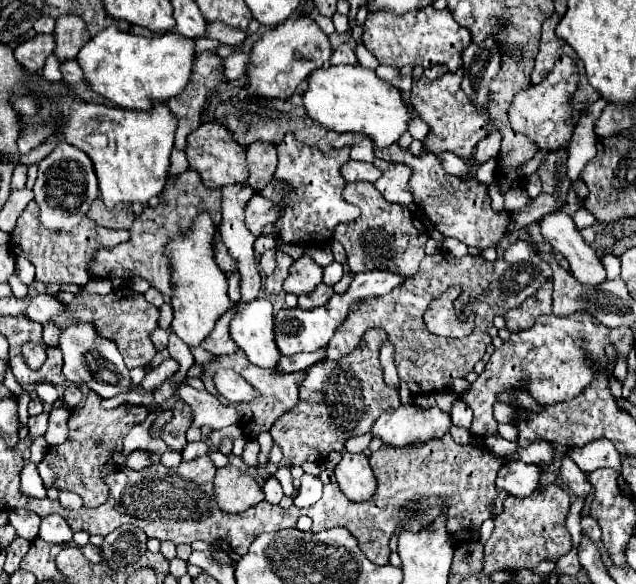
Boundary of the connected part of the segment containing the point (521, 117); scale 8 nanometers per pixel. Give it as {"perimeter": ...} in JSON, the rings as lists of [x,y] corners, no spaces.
{"perimeter":[[[559,57],[555,69],[539,85],[529,85],[519,93],[515,93],[509,107],[511,127],[517,133],[533,139],[539,145],[539,149],[557,151],[559,147],[567,145],[579,117],[579,113],[571,105],[571,97],[577,91],[577,85],[579,85],[579,69],[575,61],[571,57]]]}

